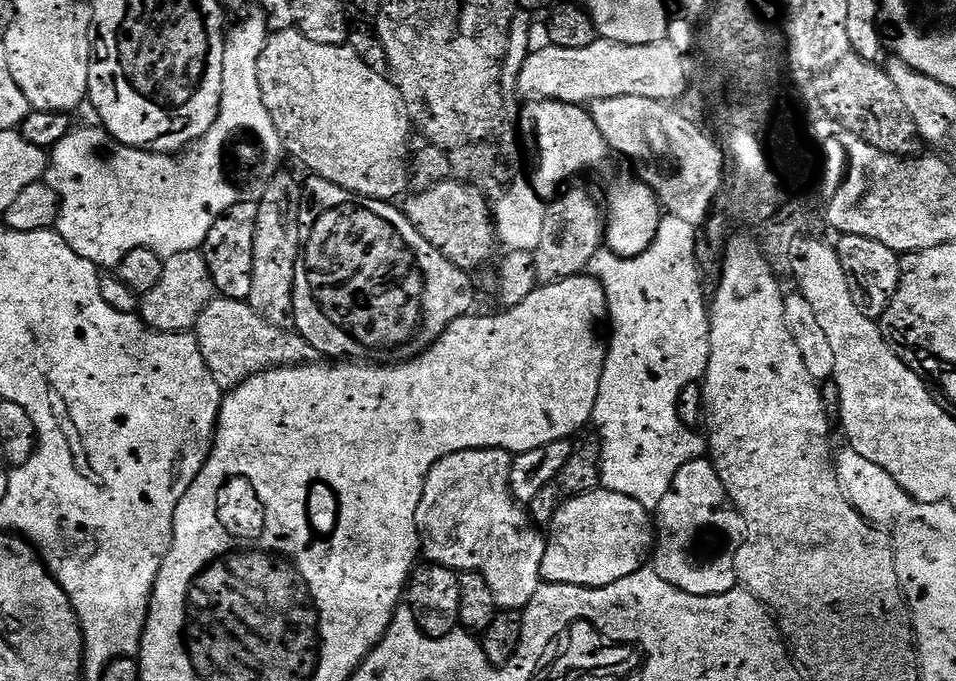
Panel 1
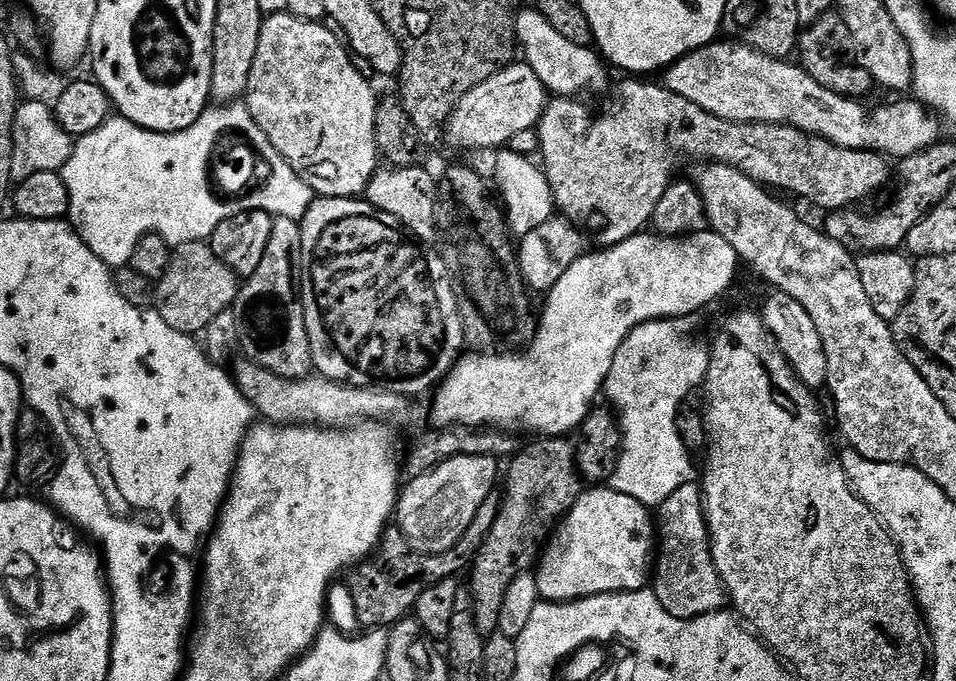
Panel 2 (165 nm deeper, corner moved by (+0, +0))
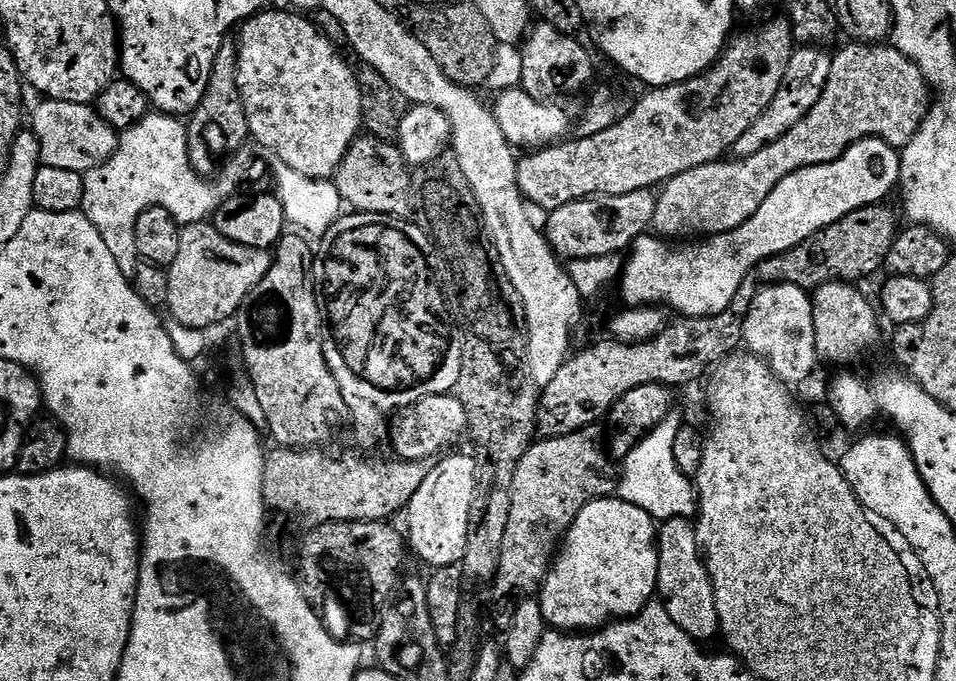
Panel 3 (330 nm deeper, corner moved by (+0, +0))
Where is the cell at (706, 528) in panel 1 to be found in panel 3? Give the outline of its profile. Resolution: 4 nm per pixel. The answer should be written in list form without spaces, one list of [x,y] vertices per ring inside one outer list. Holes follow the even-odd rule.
[[[673,516],[659,525],[656,553],[660,559],[656,587],[659,599],[666,606],[666,614],[697,642],[717,639],[720,619],[716,609],[716,595],[712,579],[708,576],[707,563],[702,559],[702,549],[696,541],[696,525],[691,519]]]

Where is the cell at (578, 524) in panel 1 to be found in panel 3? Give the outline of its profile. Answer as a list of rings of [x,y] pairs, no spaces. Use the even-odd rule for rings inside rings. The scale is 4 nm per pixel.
[[[619,498],[590,501],[568,527],[562,547],[538,593],[545,621],[556,630],[596,630],[609,622],[636,616],[658,592],[657,535],[654,518],[646,510]]]

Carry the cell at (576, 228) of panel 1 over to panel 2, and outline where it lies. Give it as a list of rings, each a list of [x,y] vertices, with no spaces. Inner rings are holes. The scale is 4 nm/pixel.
[[[624,78],[616,88],[616,105],[595,116],[580,98],[552,98],[540,119],[540,156],[546,178],[550,182],[554,208],[559,215],[585,233],[596,235],[597,245],[613,248],[626,242],[626,238],[639,236],[652,223],[654,210],[662,202],[668,185],[673,183],[672,171],[676,156],[689,156],[695,162],[725,164],[749,176],[757,184],[769,189],[781,188],[793,192],[823,210],[837,207],[836,199],[848,202],[855,192],[864,192],[866,182],[876,175],[876,166],[882,159],[879,152],[855,152],[853,148],[840,148],[820,136],[809,135],[789,124],[747,124],[730,122],[694,106],[682,94],[674,94],[663,83],[647,84],[644,78]]]

